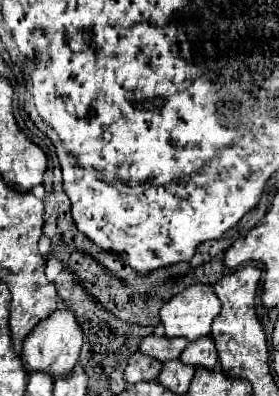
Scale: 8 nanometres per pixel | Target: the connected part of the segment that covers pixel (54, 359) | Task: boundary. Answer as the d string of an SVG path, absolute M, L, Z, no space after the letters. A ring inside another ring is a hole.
M63 306L49 314L49 318L41 320L31 334L23 340L23 362L27 370L45 370L53 378L59 378L63 374L69 374L79 358L83 338L81 338L81 326L77 326L77 318L71 310L65 310Z

